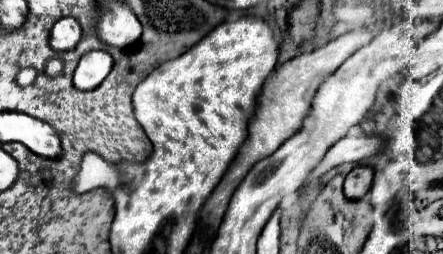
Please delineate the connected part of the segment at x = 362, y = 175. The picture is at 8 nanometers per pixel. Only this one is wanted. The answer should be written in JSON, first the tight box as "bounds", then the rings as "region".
{"bounds":[344,166,374,200],"region":[[[356,166],[344,182],[344,196],[350,200],[360,200],[368,194],[368,190],[372,188],[372,180],[374,180],[374,170],[370,166]]]}

